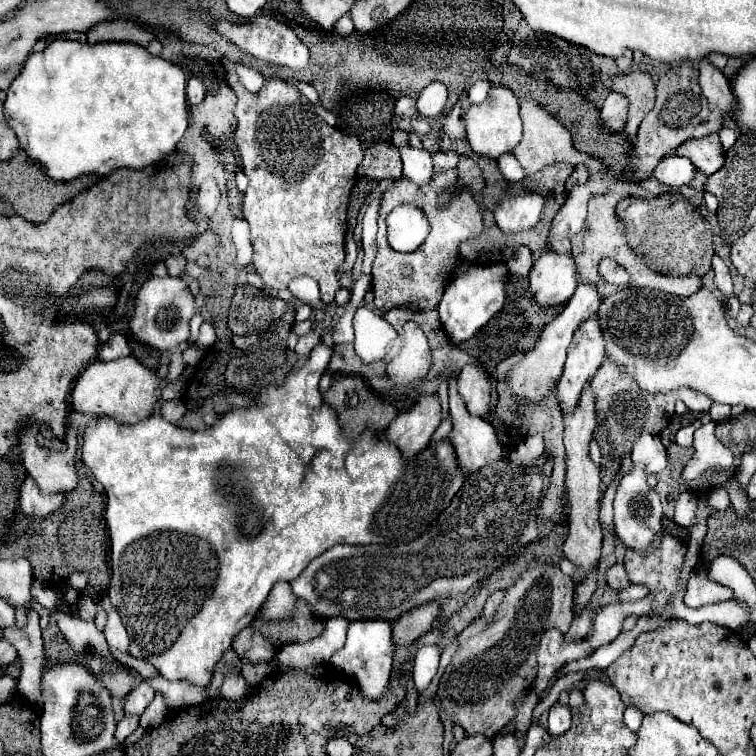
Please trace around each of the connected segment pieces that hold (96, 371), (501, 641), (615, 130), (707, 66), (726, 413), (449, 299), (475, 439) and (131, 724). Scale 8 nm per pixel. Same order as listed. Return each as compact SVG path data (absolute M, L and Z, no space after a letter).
M132 356L120 358L116 362L94 360L76 378L70 406L74 412L88 414L94 418L112 418L120 424L136 424L152 414L154 404L156 404L154 392L158 384L160 384L160 378L152 370L144 368Z
M534 560L520 574L516 584L506 590L490 624L478 618L462 630L458 636L458 652L442 674L438 698L442 708L454 722L462 724L468 736L484 734L494 738L514 718L514 698L528 692L536 680L536 664L530 664L530 656L534 658L536 654L540 632L548 628L568 632L574 618L572 600L572 578L552 564Z
M610 92L606 98L604 98L604 104L600 108L600 122L602 122L602 128L606 132L612 132L612 134L620 134L624 132L624 126L626 126L626 118L628 118L628 108L630 108L630 102L624 94L620 92Z
M708 58L700 60L698 72L700 72L700 88L704 96L708 98L712 108L718 108L724 114L724 118L728 118L728 114L736 110L736 102L728 78Z
M714 404L712 408L710 408L710 418L712 418L712 422L722 422L722 420L726 420L726 418L730 418L730 406L724 406L724 404Z
M496 262L490 266L470 266L464 276L458 276L448 284L438 304L438 312L444 332L448 334L454 346L470 340L504 306L506 276L508 276L506 266L502 262Z
M454 374L450 378L450 418L454 422L452 432L450 432L450 440L458 452L458 460L464 468L464 472L474 472L482 466L486 466L488 462L496 462L498 458L504 458L504 448L498 442L498 436L494 432L494 426L490 422L486 422L484 418L476 418L468 412L464 400L458 394L458 374Z
M124 716L116 728L116 740L120 742L126 740L138 728L138 722L140 722L140 716Z

